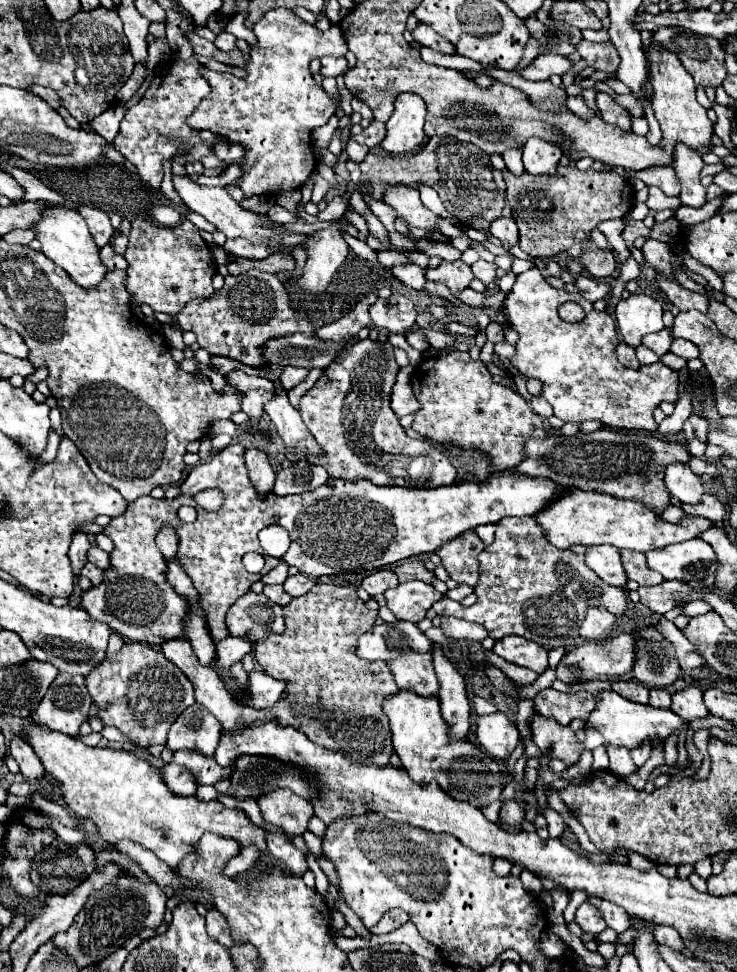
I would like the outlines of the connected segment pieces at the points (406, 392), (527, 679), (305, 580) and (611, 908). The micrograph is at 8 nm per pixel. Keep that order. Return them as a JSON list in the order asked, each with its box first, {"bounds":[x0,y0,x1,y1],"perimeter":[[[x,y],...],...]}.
[{"bounds":[390,366,420,416],"perimeter":[[[412,366],[402,368],[398,384],[394,384],[394,396],[390,404],[398,416],[416,414],[420,410],[420,402],[414,398],[414,392],[412,392],[412,372],[414,372]]]},{"bounds":[485,650,538,685],"perimeter":[[[487,650],[485,654],[486,660],[489,664],[499,668],[518,685],[530,685],[538,678],[538,674],[534,671],[506,662],[503,658],[496,655],[492,650]]]},{"bounds":[284,574,314,596],"perimeter":[[[296,574],[296,576],[290,576],[286,582],[284,582],[284,592],[288,594],[288,596],[302,596],[302,594],[306,594],[310,588],[314,586],[314,582],[308,578],[308,576],[304,576],[304,574]]]},{"bounds":[588,898,630,934],"perimeter":[[[588,898],[592,904],[598,904],[598,908],[602,910],[604,914],[604,920],[606,924],[616,932],[616,934],[622,934],[630,928],[630,916],[626,914],[624,908],[620,908],[618,904],[610,904],[608,900],[602,900],[602,898]]]}]

